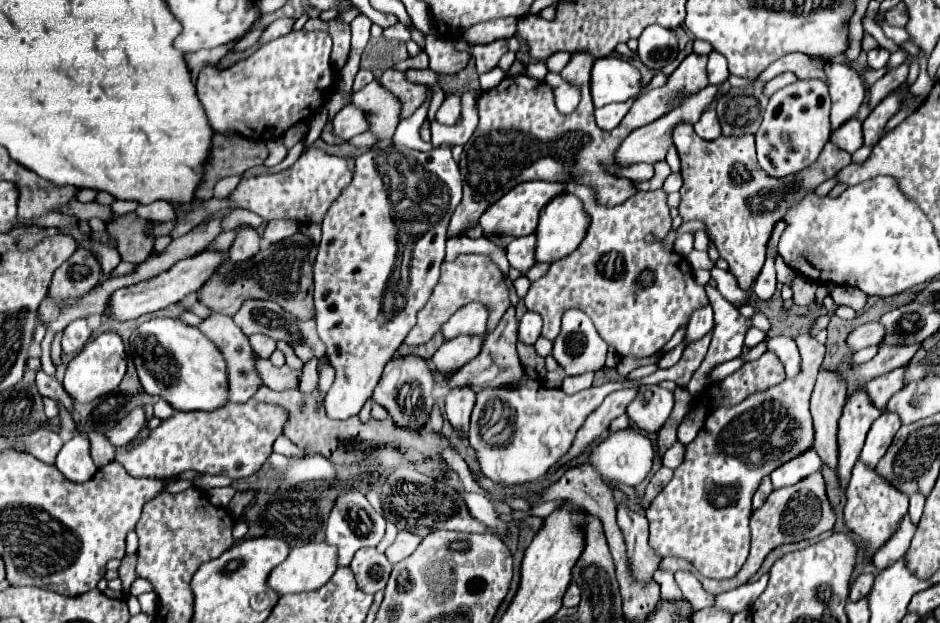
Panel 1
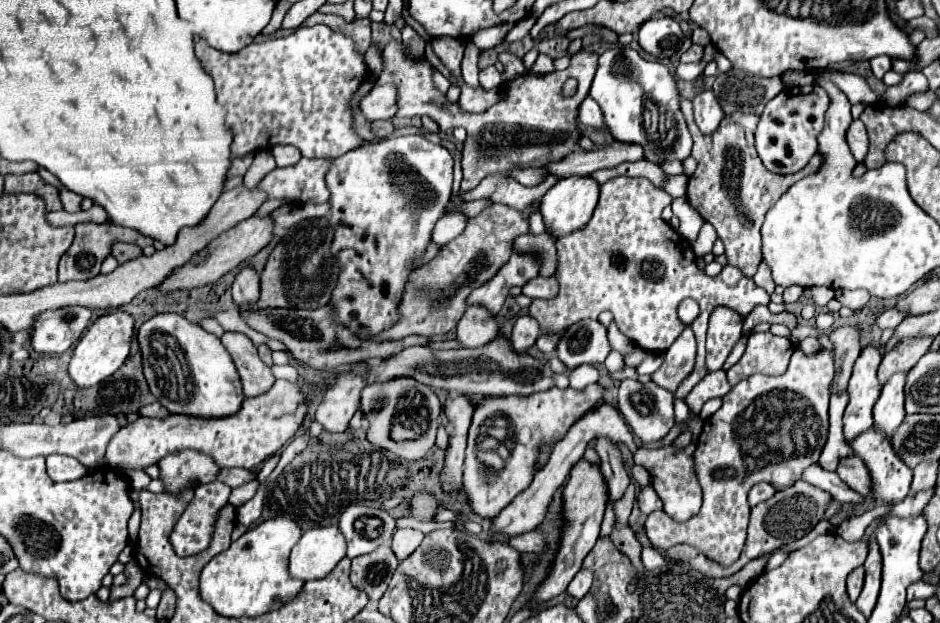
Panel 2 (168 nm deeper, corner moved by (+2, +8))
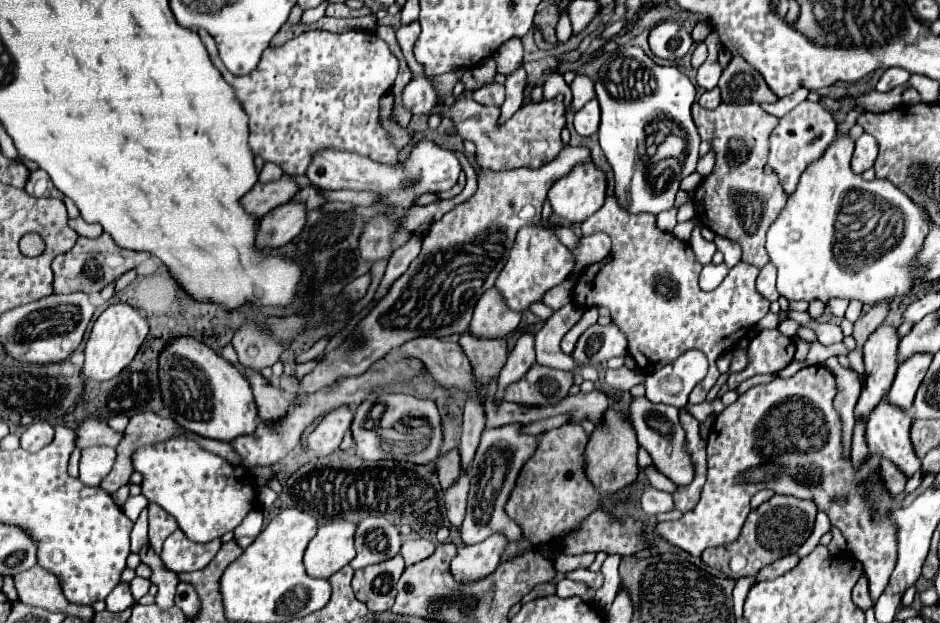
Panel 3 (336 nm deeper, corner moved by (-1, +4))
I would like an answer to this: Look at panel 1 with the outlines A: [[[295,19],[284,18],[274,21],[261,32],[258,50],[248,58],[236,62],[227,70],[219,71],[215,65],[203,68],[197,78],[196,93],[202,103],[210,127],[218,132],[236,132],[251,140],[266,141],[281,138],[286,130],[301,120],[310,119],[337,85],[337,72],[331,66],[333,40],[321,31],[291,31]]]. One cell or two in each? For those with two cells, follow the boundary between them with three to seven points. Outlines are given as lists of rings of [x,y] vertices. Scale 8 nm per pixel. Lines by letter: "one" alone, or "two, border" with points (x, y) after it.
A: two, border (291, 31), (274, 39), (258, 46)

